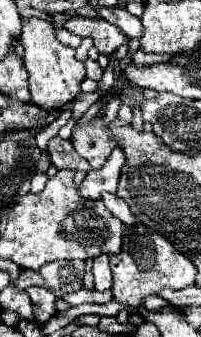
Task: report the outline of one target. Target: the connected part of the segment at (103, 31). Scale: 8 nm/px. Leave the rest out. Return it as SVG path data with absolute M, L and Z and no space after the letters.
M71 17L63 23L65 29L73 31L79 37L91 37L95 41L95 47L101 55L111 55L117 47L129 43L129 39L123 35L123 31L117 31L111 23L105 23L101 17Z

